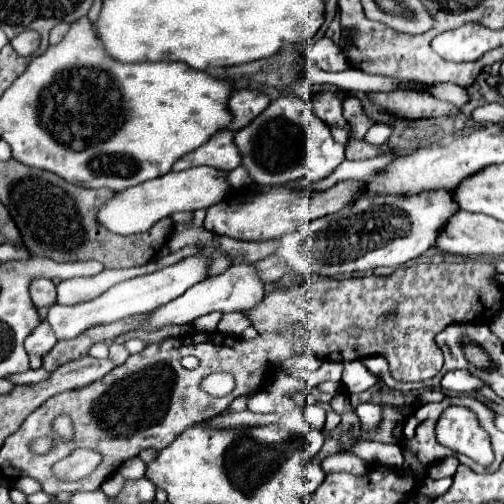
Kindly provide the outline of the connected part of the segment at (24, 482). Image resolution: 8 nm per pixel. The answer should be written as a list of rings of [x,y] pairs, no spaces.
[[[21,477],[18,478],[18,482],[16,482],[16,488],[22,490],[24,494],[34,494],[34,492],[38,492],[42,486],[30,477]]]

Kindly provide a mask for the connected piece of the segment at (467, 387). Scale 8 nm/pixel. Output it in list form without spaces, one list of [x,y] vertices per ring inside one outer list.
[[[452,370],[452,372],[446,372],[442,378],[442,388],[450,390],[450,392],[458,392],[458,394],[476,392],[482,386],[486,386],[486,384],[482,384],[482,380],[470,376],[470,372],[466,372],[466,370]]]

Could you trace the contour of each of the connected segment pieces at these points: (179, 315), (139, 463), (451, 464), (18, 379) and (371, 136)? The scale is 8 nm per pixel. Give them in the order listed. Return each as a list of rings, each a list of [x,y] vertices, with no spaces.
[[[242,262],[242,264],[232,264],[224,274],[218,274],[210,280],[204,280],[196,286],[192,286],[190,290],[186,290],[182,296],[174,298],[172,302],[154,308],[146,322],[136,328],[136,330],[144,330],[144,332],[154,332],[160,330],[164,326],[172,326],[172,324],[190,324],[196,318],[200,318],[202,314],[208,312],[242,312],[246,308],[254,308],[254,304],[258,304],[264,296],[264,282],[260,280],[256,266]]]
[[[137,456],[124,462],[120,469],[124,469],[125,479],[138,479],[144,477],[146,465],[140,457]]]
[[[446,458],[446,460],[440,460],[440,462],[436,462],[436,466],[432,464],[432,468],[430,468],[430,478],[434,478],[434,480],[438,480],[438,478],[444,478],[444,476],[454,476],[454,472],[456,472],[456,468],[458,468],[458,460],[456,458]]]
[[[40,368],[40,370],[28,370],[24,374],[18,374],[18,376],[8,376],[14,384],[32,384],[32,382],[42,382],[42,380],[48,380],[50,372]]]
[[[374,124],[374,126],[366,132],[364,140],[366,140],[368,144],[372,144],[372,146],[380,146],[380,144],[384,144],[384,142],[388,140],[388,136],[390,136],[390,128],[388,128],[388,126]]]

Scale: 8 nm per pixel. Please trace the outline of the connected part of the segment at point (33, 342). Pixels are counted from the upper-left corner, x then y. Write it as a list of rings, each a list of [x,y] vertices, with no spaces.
[[[40,322],[40,326],[26,338],[26,352],[28,354],[36,354],[36,356],[44,356],[46,352],[52,350],[52,346],[56,344],[54,340],[54,332],[50,332],[50,328],[46,328],[46,322]]]

